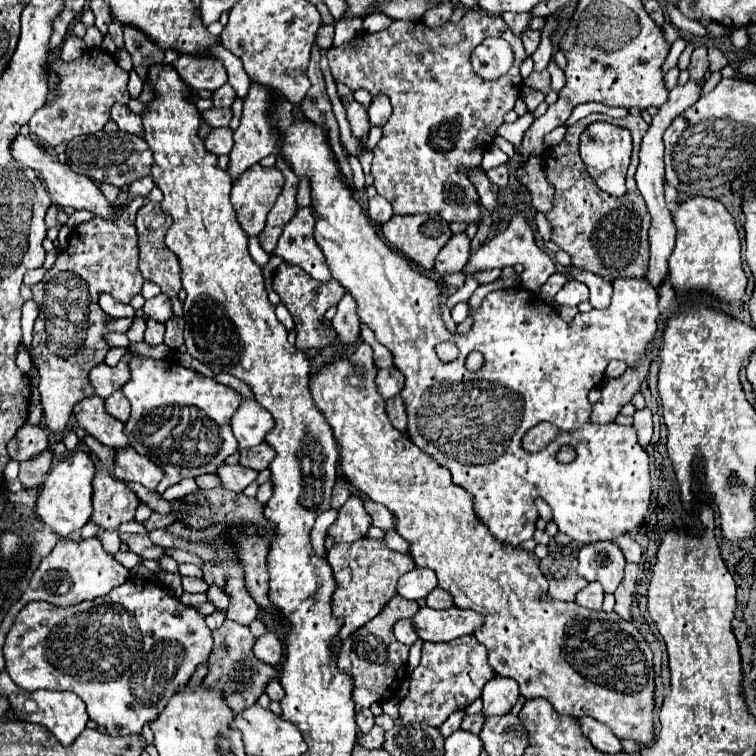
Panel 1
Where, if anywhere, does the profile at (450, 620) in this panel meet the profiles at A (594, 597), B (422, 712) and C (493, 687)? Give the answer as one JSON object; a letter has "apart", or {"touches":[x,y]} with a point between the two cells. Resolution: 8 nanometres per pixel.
{"A":"apart","B":{"touches":[448,640]},"C":"apart"}

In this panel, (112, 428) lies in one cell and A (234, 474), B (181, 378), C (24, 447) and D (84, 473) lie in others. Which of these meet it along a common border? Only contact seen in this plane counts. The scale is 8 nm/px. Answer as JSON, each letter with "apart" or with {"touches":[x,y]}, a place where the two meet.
{"A":"apart","B":{"touches":[125,435]},"C":"apart","D":"apart"}

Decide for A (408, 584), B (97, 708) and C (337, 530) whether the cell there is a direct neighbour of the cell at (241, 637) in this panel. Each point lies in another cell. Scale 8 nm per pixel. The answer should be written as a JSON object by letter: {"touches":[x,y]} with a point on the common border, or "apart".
{"A":"apart","B":{"touches":[212,646]},"C":"apart"}

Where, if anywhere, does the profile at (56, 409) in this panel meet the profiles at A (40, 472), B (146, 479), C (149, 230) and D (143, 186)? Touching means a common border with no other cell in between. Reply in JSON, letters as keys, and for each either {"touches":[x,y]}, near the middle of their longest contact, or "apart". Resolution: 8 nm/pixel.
{"A":"apart","B":"apart","C":{"touches":[137,238]},"D":{"touches":[142,194]}}

